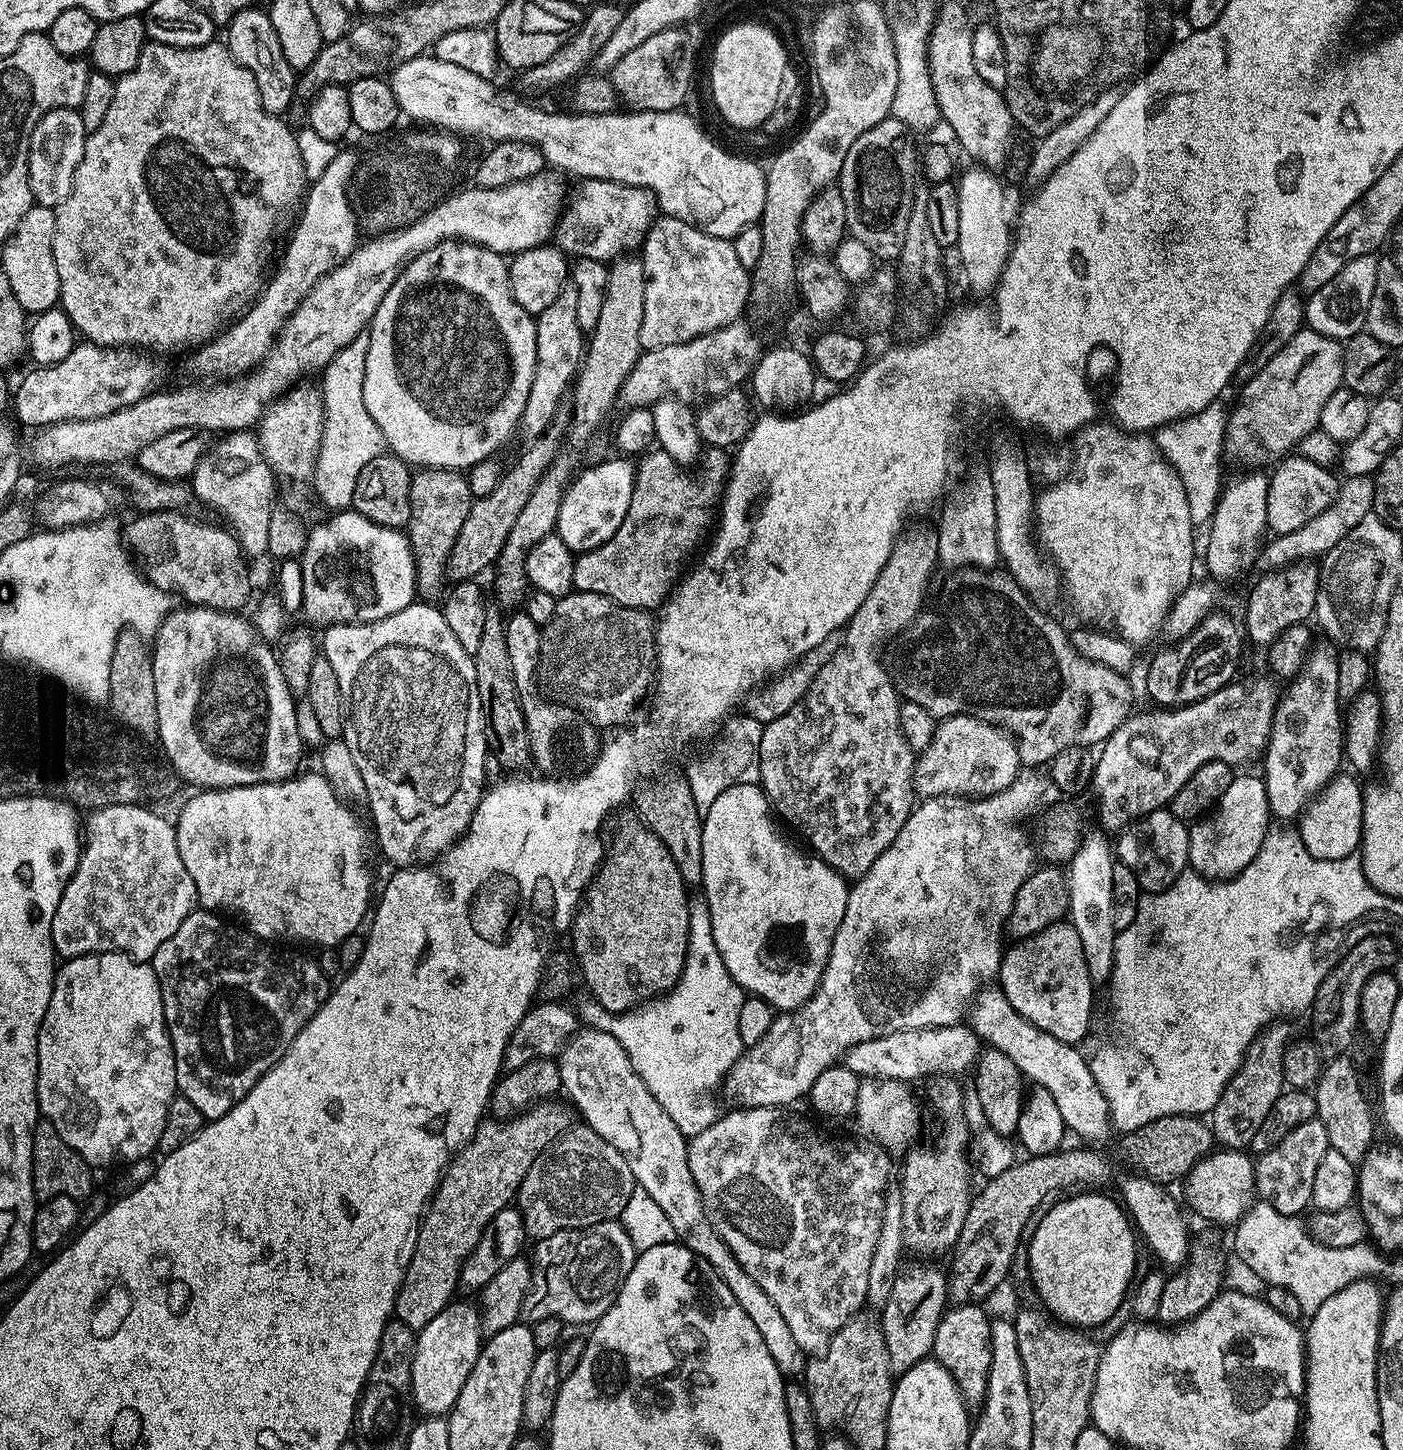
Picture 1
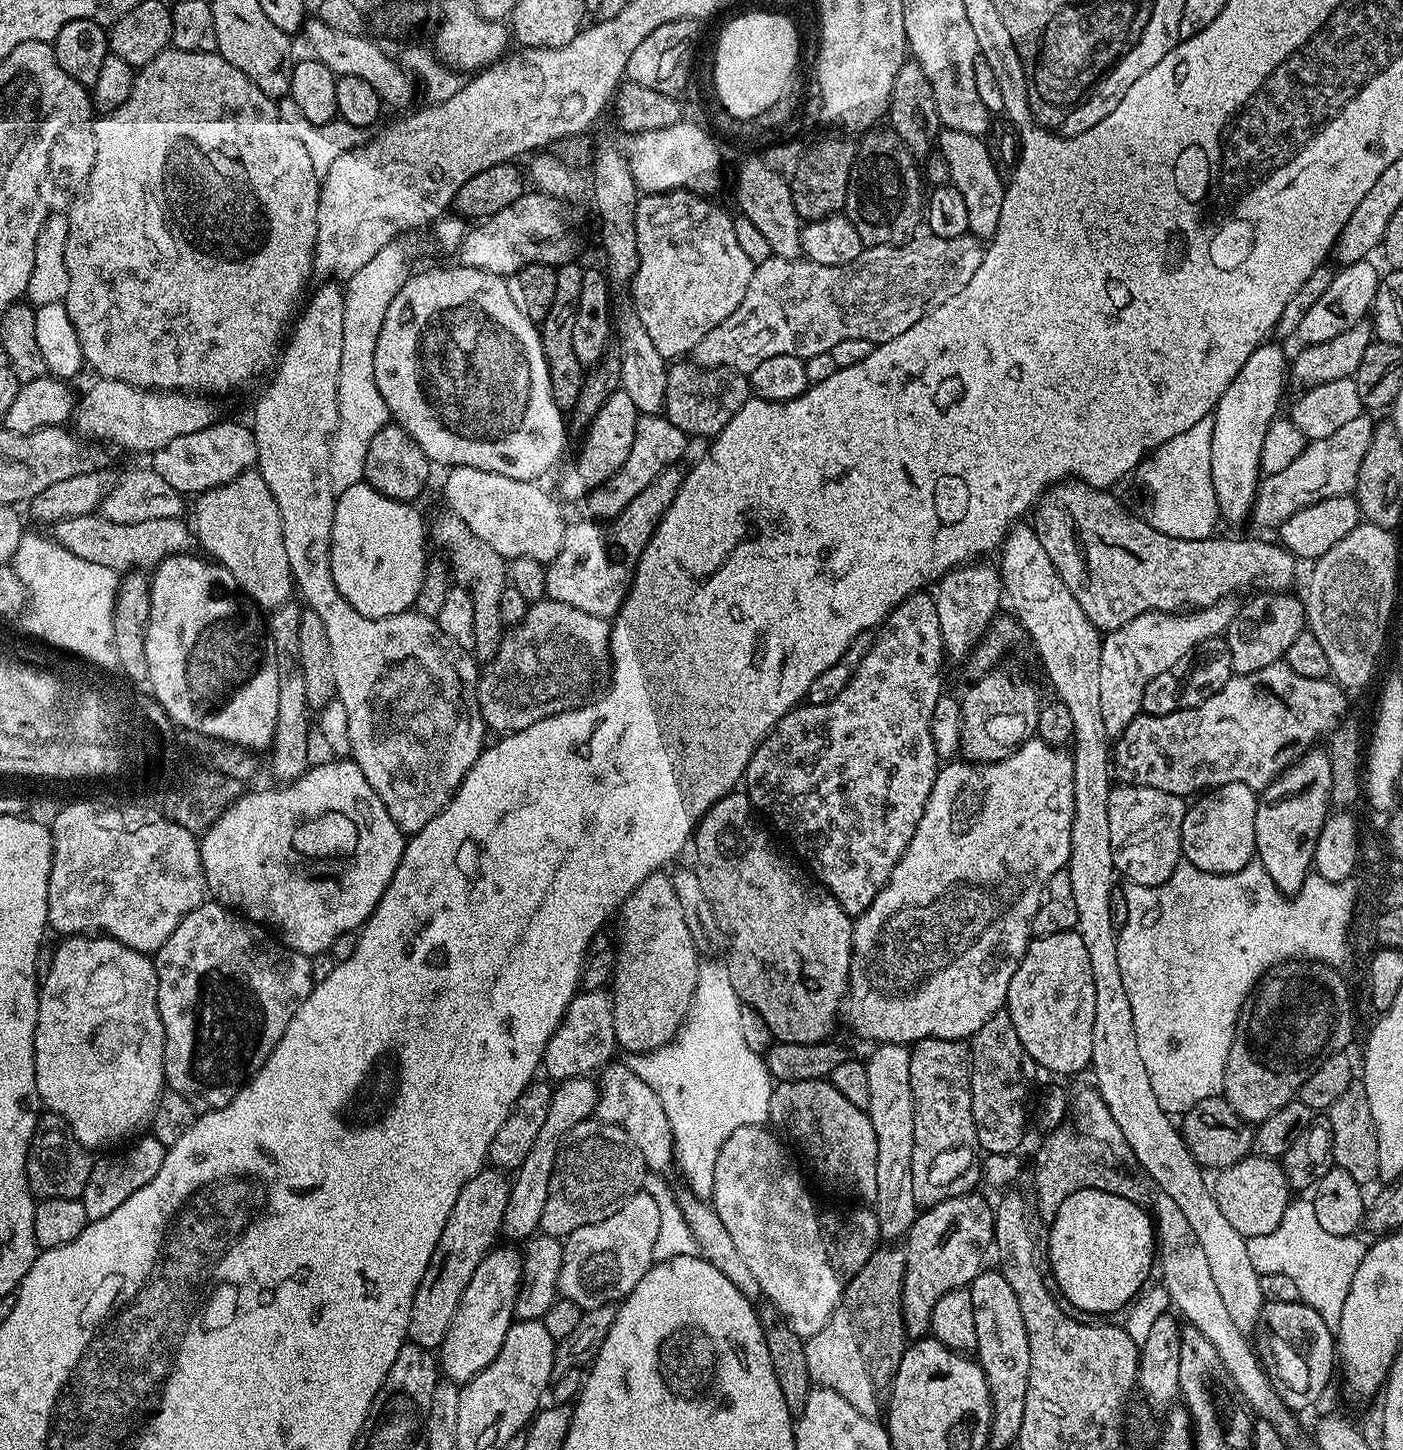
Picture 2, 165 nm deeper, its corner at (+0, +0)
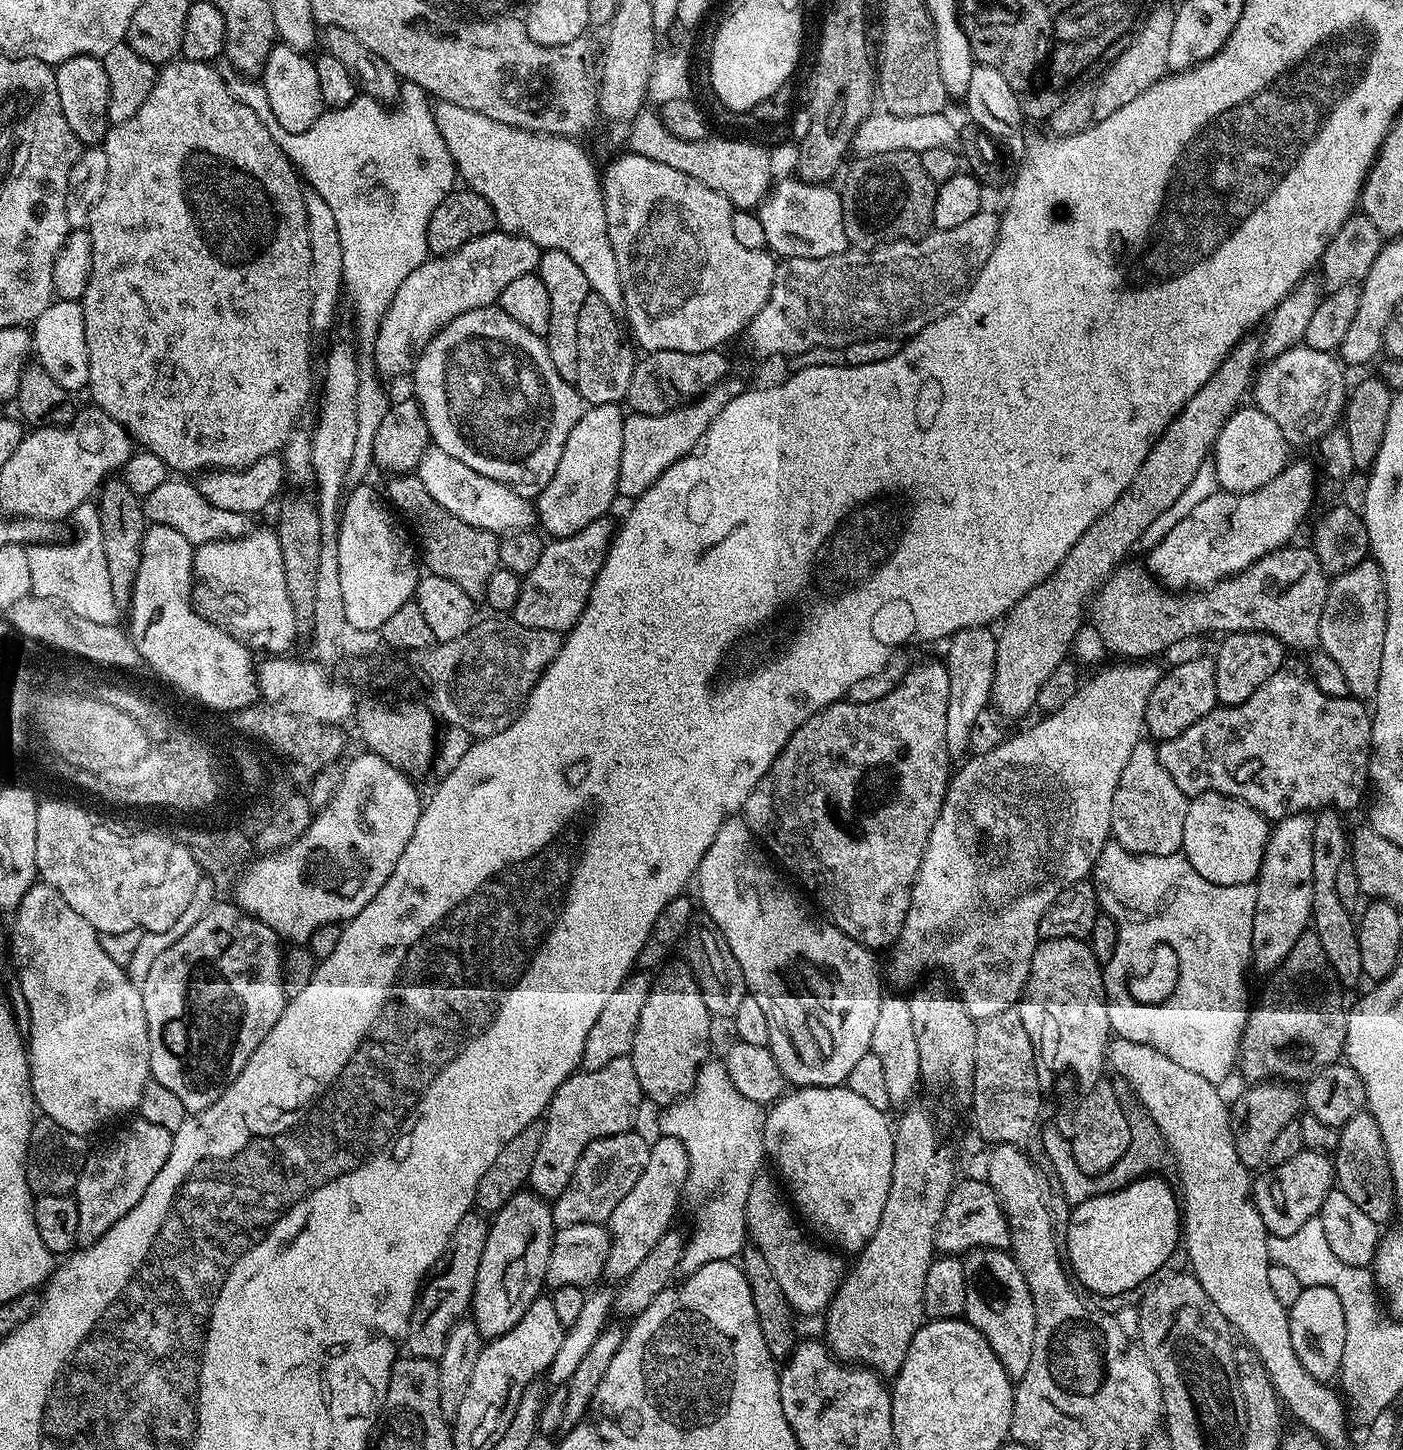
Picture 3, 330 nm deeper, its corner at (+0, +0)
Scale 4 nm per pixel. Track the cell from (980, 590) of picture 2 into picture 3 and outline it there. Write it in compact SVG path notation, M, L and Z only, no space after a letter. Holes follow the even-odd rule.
M991 627L967 628L947 641L946 667L950 678L950 703L946 705L946 746L949 757L963 757L969 751L970 730L978 714L989 707L996 665L996 632Z

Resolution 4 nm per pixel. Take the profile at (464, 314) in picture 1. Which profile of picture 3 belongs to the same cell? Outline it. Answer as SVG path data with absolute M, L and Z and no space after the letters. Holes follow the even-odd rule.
M498 306L475 308L466 314L458 314L458 318L454 318L442 328L440 333L424 347L424 351L416 357L410 379L412 379L412 388L416 391L413 392L414 399L419 402L422 414L426 418L431 443L435 447L446 450L446 454L458 458L458 462L466 462L470 470L478 470L478 474L486 474L486 478L494 478L510 486L519 496L529 498L539 496L546 482L554 478L554 470L558 470L558 458L562 458L562 446L566 446L566 438L570 438L570 430L574 430L578 418L586 407L575 387L564 380L562 374L558 374L558 370L554 370L554 362L550 362L547 343L541 337L530 334L526 326L518 326L518 322L514 322L514 318L510 318L510 314L506 314Z

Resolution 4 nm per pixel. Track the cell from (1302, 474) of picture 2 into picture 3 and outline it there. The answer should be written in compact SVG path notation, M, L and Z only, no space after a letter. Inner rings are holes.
M1304 460L1288 463L1266 486L1253 492L1218 490L1210 498L1202 498L1170 534L1150 549L1147 571L1168 590L1210 588L1219 580L1246 571L1269 552L1285 547L1311 504L1312 468Z

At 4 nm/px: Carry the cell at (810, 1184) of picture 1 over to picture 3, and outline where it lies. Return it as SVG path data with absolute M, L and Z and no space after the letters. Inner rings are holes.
M760 1174L750 1186L744 1215L747 1239L758 1250L762 1250L766 1262L770 1262L770 1270L774 1270L778 1277L793 1313L800 1315L801 1312L804 1316L812 1316L815 1312L823 1313L842 1283L841 1257L835 1251L827 1252L826 1249L811 1244L804 1237L805 1229L796 1225L793 1205L786 1199L781 1185L773 1180L767 1180L764 1174Z

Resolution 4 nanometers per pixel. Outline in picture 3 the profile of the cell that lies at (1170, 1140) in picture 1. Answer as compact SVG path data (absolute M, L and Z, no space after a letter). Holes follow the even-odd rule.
M1259 1081L1248 1087L1230 1106L1232 1135L1238 1158L1249 1170L1256 1170L1267 1161L1271 1143L1288 1124L1293 1123L1302 1108L1301 1093L1285 1081Z

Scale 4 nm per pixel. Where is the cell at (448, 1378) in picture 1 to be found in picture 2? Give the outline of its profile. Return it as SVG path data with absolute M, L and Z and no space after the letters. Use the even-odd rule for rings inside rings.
M493 1247L488 1256L478 1262L478 1270L470 1277L470 1286L466 1286L438 1349L438 1368L443 1379L459 1386L473 1380L498 1358L498 1350L502 1350L502 1342L506 1342L506 1334L514 1322L516 1295L524 1277L524 1257L519 1247L500 1247Z

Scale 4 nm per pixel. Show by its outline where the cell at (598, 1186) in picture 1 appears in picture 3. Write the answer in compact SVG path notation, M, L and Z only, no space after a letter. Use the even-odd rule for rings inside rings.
M633 1130L598 1138L590 1142L586 1150L582 1150L578 1166L574 1166L574 1174L566 1190L562 1190L562 1194L551 1205L552 1223L556 1228L579 1224L604 1224L608 1221L614 1206L618 1206L618 1202L622 1202L622 1198L630 1194L634 1182L638 1182L638 1177L648 1161L649 1141L644 1141L638 1132Z

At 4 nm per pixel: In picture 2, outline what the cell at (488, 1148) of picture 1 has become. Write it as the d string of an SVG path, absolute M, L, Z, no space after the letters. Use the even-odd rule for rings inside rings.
M491 1166L485 1167L458 1194L450 1218L446 1218L446 1230L438 1238L438 1246L430 1258L430 1266L414 1294L408 1323L408 1340L429 1350L439 1349L444 1341L448 1323L458 1310L458 1302L470 1286L470 1277L478 1270L478 1262L486 1258L501 1235L502 1218L506 1214L510 1180L503 1171Z

